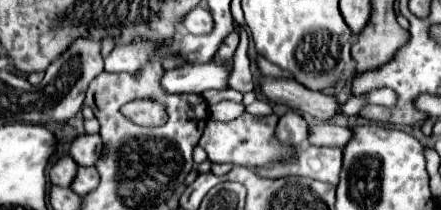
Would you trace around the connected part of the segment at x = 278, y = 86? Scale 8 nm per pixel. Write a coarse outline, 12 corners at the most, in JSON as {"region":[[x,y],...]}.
{"region":[[261,77],[269,101],[327,121],[339,113],[335,97],[295,79]]}

